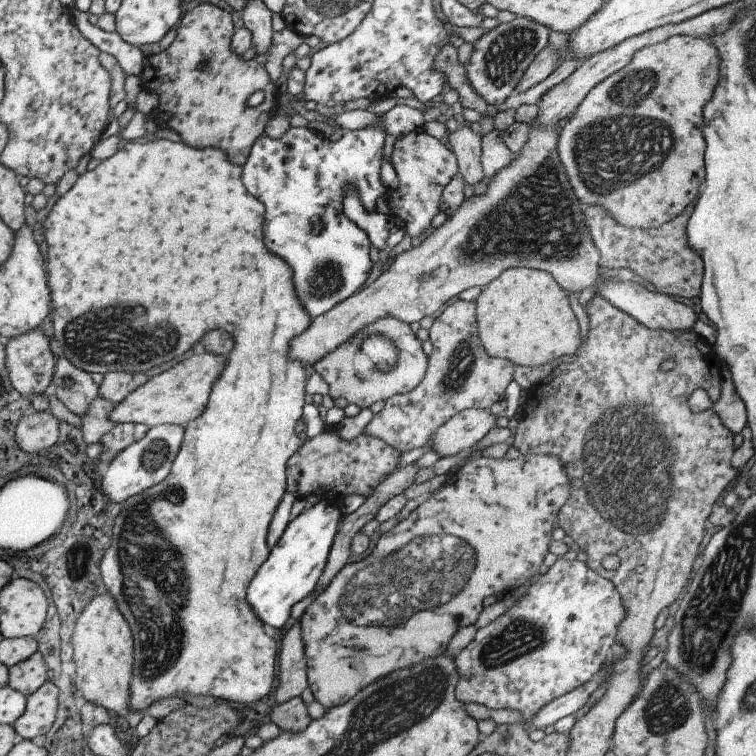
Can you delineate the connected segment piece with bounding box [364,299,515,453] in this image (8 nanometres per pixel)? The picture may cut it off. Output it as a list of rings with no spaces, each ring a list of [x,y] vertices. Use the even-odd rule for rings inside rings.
[[[456,300],[450,304],[429,329],[429,341],[432,343],[432,354],[428,357],[425,377],[414,387],[414,390],[390,397],[380,412],[376,413],[364,428],[366,435],[386,442],[399,451],[406,452],[429,444],[431,436],[449,418],[466,409],[489,410],[494,402],[505,398],[508,383],[513,380],[515,365],[503,358],[491,357],[484,349],[477,335],[476,303]]]

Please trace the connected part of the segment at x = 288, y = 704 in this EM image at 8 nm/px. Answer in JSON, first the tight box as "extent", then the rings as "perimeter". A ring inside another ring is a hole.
{"extent":[270,697,312,732],"perimeter":[[[292,697],[283,703],[271,703],[270,718],[279,729],[300,732],[312,720],[301,697]]]}

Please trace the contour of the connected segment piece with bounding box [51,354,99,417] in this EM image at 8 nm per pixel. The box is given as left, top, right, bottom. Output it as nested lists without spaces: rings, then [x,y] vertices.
[[[60,354],[51,382],[56,386],[56,396],[74,414],[82,416],[88,405],[99,395],[99,386],[89,372],[74,366]]]

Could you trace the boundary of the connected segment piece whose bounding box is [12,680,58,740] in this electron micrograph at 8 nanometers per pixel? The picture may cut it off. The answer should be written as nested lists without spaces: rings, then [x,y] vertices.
[[[46,681],[36,692],[27,697],[24,714],[12,725],[24,739],[48,735],[55,723],[58,708],[58,688]]]

